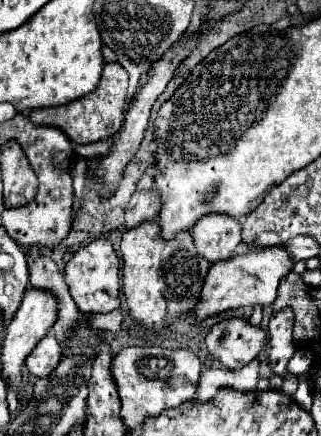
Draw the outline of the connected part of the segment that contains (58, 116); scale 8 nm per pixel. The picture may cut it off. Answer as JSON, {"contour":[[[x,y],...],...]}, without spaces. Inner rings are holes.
{"contour":[[[106,63],[104,69],[102,69],[102,79],[92,93],[88,93],[80,99],[74,99],[66,105],[34,109],[34,111],[30,111],[30,119],[38,125],[60,127],[78,145],[94,143],[94,141],[100,141],[100,139],[114,135],[122,127],[122,111],[124,111],[126,89],[128,89],[126,71],[122,71],[122,67],[118,67],[118,63]]]}

